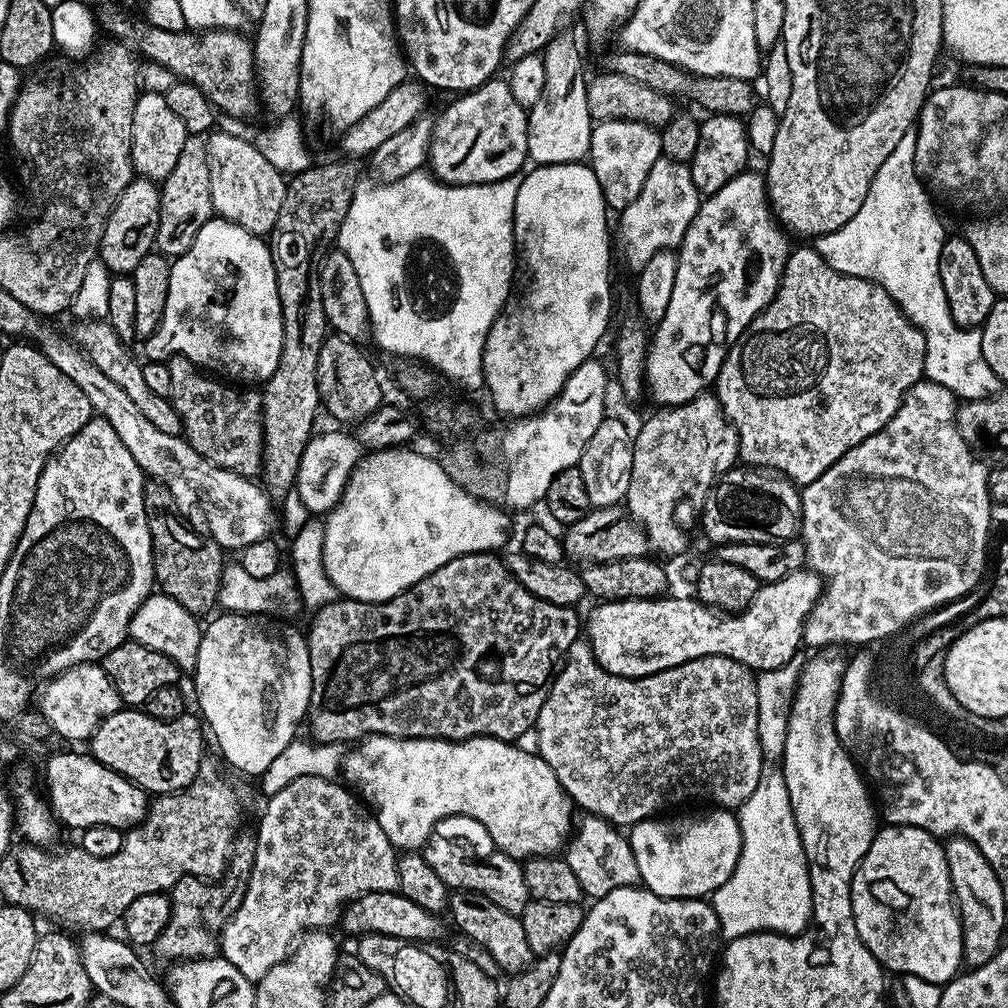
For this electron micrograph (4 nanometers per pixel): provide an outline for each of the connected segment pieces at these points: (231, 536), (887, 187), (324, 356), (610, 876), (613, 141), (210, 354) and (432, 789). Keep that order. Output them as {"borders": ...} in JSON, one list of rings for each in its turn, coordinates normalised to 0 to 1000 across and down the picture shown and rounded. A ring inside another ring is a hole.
{"borders":[[[[56,333],[42,341],[42,348],[85,395],[89,395],[92,410],[98,416],[109,419],[113,423],[113,431],[121,435],[121,442],[129,446],[133,458],[143,467],[144,473],[154,479],[165,482],[169,490],[173,490],[173,498],[183,515],[202,531],[212,534],[216,542],[223,546],[240,546],[257,536],[265,536],[270,529],[271,497],[265,487],[253,475],[237,472],[223,464],[212,462],[200,450],[196,450],[183,436],[182,432],[165,431],[165,427],[157,427],[133,399],[129,399],[125,389],[119,383],[109,379],[93,359],[70,336]]],[[[908,126],[895,133],[895,141],[887,145],[887,153],[875,161],[871,173],[863,181],[863,188],[859,188],[859,200],[851,207],[851,212],[839,220],[831,228],[818,234],[809,235],[808,245],[812,253],[824,266],[840,274],[850,274],[856,278],[866,278],[873,282],[887,296],[887,300],[895,306],[897,313],[909,325],[916,327],[919,335],[919,351],[917,352],[917,373],[928,381],[938,383],[955,398],[980,397],[994,387],[992,378],[974,352],[973,329],[969,325],[954,325],[945,319],[941,301],[935,286],[933,275],[933,253],[938,237],[937,222],[929,215],[925,202],[921,199],[922,188],[909,171],[907,161],[907,145],[909,144]]],[[[326,331],[321,335],[319,347],[315,347],[315,387],[320,408],[346,423],[371,411],[379,400],[373,365],[357,344],[354,338],[344,333]]],[[[579,808],[576,811],[575,818],[570,818],[569,828],[563,834],[558,852],[569,863],[569,871],[573,871],[580,890],[594,891],[605,887],[605,883],[634,878],[633,855],[629,852],[629,843],[625,843],[622,828],[596,810]]],[[[596,119],[587,124],[581,159],[589,169],[589,177],[593,177],[593,185],[597,185],[604,207],[618,208],[633,196],[637,185],[641,185],[641,177],[645,177],[645,168],[655,154],[655,131],[644,123],[628,119]]],[[[211,216],[202,221],[200,228],[196,228],[188,248],[170,259],[168,270],[165,308],[161,312],[159,322],[142,338],[144,354],[163,359],[169,351],[174,351],[183,353],[199,367],[231,378],[265,379],[272,367],[276,367],[282,326],[269,245],[259,235],[240,228],[240,224],[227,218]]],[[[363,730],[350,741],[354,741],[350,746],[346,745],[342,749],[339,770],[367,799],[375,819],[383,823],[383,831],[387,831],[394,843],[420,842],[425,830],[430,828],[432,821],[429,820],[436,813],[440,813],[443,810],[465,810],[484,824],[485,831],[492,836],[489,838],[495,844],[519,855],[529,849],[555,846],[561,840],[568,803],[550,764],[546,764],[543,756],[531,745],[523,746],[516,740],[515,737],[492,734],[488,730],[471,730],[458,735]]]]}

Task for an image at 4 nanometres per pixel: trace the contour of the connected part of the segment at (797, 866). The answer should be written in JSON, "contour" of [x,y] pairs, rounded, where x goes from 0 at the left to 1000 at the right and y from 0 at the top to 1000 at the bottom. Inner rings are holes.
{"contour":[[[759,765],[754,771],[748,788],[732,803],[734,815],[734,846],[732,855],[720,876],[706,886],[704,896],[714,913],[714,928],[722,933],[731,933],[745,925],[773,925],[775,929],[792,929],[802,920],[806,912],[806,891],[808,873],[802,866],[804,855],[798,846],[798,840],[788,815],[784,800],[784,788],[780,784],[777,765]]]}

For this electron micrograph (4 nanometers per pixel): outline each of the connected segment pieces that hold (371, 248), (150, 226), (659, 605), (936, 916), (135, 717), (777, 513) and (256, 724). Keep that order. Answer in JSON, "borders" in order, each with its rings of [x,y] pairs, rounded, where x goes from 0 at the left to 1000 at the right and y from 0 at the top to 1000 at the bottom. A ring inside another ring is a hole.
{"borders":[[[[424,170],[409,171],[398,179],[386,183],[373,181],[354,186],[351,196],[347,200],[347,208],[343,208],[343,216],[337,225],[335,246],[344,252],[351,269],[355,271],[355,280],[359,283],[359,292],[363,296],[367,329],[377,336],[377,341],[385,349],[397,355],[408,355],[420,359],[433,366],[438,374],[445,373],[453,377],[460,385],[480,385],[480,340],[486,323],[492,318],[492,313],[504,300],[508,286],[508,265],[514,262],[514,243],[510,232],[510,200],[514,196],[515,174],[503,175],[489,183],[440,183]]],[[[142,177],[132,178],[131,184],[115,197],[115,203],[111,205],[110,212],[103,220],[103,231],[99,234],[97,257],[104,262],[108,270],[112,272],[130,272],[137,264],[141,256],[145,255],[155,245],[155,229],[157,228],[157,216],[159,215],[159,187],[156,180]]],[[[795,565],[767,579],[755,579],[744,601],[729,609],[715,610],[710,604],[700,602],[687,591],[598,596],[590,600],[591,603],[584,609],[583,615],[581,611],[579,629],[592,659],[607,671],[643,672],[645,669],[677,660],[678,657],[700,651],[724,653],[753,669],[760,665],[772,665],[772,661],[780,661],[780,657],[784,657],[784,653],[795,646],[793,643],[796,643],[798,633],[798,613],[813,594],[814,586],[814,572],[805,565]]],[[[883,817],[870,824],[869,830],[863,835],[863,843],[859,843],[848,861],[849,866],[843,876],[847,919],[851,919],[855,935],[863,946],[867,946],[873,959],[882,965],[894,964],[897,970],[910,968],[934,978],[945,972],[954,960],[956,936],[937,837],[914,821],[902,817]]],[[[120,704],[109,708],[91,725],[89,749],[98,758],[103,758],[109,764],[121,768],[130,778],[136,778],[138,782],[143,783],[148,788],[179,786],[186,778],[192,776],[198,763],[198,757],[204,753],[202,730],[204,734],[204,726],[200,721],[199,711],[194,708],[191,710],[184,708],[172,714],[155,714],[142,704]]],[[[727,462],[717,468],[706,483],[698,489],[696,493],[698,505],[695,508],[693,505],[692,520],[694,516],[699,530],[707,536],[707,541],[710,542],[724,538],[775,540],[778,536],[787,535],[794,527],[794,490],[795,485],[791,481],[773,470],[745,462]]],[[[223,606],[218,610],[222,611],[211,610],[205,616],[207,619],[203,618],[201,620],[198,640],[194,642],[192,658],[194,658],[194,694],[198,697],[196,706],[200,711],[201,717],[204,719],[205,725],[208,727],[209,733],[210,730],[214,733],[214,738],[218,741],[219,748],[222,749],[223,755],[221,754],[221,757],[227,763],[235,762],[236,765],[243,766],[246,770],[257,772],[261,770],[264,760],[268,760],[268,756],[272,756],[272,752],[276,752],[276,748],[280,748],[280,744],[284,744],[284,740],[288,740],[290,735],[295,733],[297,726],[294,725],[300,722],[300,719],[303,717],[306,708],[306,697],[308,696],[308,685],[310,684],[310,666],[308,665],[306,636],[299,624],[297,627],[294,623],[285,623],[282,619],[273,619],[270,616],[273,614],[263,613],[258,609]]]]}

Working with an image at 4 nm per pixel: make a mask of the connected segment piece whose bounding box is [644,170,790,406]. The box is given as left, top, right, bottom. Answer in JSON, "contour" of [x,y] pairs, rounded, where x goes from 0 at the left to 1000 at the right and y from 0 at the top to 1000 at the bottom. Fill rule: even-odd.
{"contour":[[[747,169],[733,171],[716,188],[709,190],[707,194],[701,195],[695,201],[694,207],[690,209],[690,214],[685,220],[681,232],[677,236],[675,245],[671,250],[673,256],[673,272],[669,272],[669,289],[665,291],[665,304],[661,304],[661,312],[655,321],[650,322],[649,328],[645,333],[643,342],[643,354],[639,364],[639,373],[641,380],[641,389],[644,394],[648,393],[652,397],[652,402],[666,403],[669,401],[680,401],[685,399],[688,394],[695,392],[699,388],[698,380],[709,378],[711,371],[714,369],[716,359],[720,355],[723,345],[728,338],[733,335],[744,323],[746,316],[760,305],[768,296],[770,287],[774,285],[774,273],[778,271],[778,265],[782,259],[784,249],[784,234],[779,227],[775,226],[770,215],[766,212],[766,204],[762,201],[762,185],[757,174],[754,175]]]}

